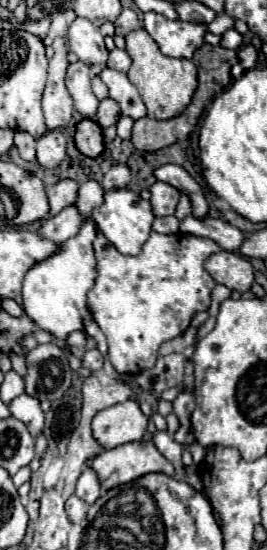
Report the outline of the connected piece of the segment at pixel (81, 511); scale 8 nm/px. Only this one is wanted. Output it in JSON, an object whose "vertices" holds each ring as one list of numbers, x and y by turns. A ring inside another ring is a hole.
{"vertices":[[71,496,67,502,65,502,65,512,69,516,69,520,73,524,79,524,85,520,87,516,87,504,83,500,77,500,77,496]]}

